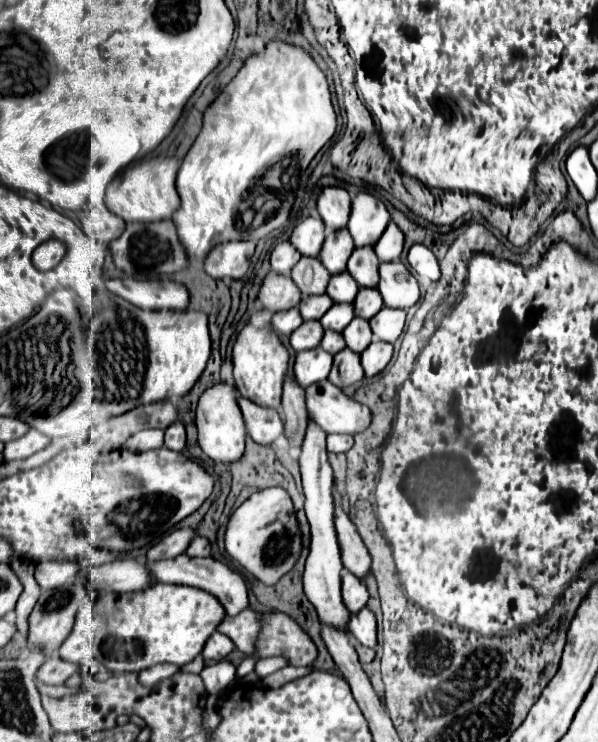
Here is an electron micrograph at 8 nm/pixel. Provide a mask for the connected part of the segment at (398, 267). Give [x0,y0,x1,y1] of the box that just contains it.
[378,262,420,310]

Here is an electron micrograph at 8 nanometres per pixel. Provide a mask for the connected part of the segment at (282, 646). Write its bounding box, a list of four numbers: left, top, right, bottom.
[254,612,316,666]

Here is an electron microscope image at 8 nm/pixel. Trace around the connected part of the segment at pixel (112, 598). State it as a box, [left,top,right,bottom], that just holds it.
[92,582,224,674]

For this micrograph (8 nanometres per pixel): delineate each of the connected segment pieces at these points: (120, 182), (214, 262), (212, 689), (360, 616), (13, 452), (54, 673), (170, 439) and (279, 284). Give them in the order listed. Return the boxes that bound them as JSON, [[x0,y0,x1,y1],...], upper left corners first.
[[106,158,180,222],[204,242,254,278],[200,660,236,694],[348,608,376,646],[4,428,50,460],[36,656,78,686],[164,420,186,452],[258,272,302,312]]

